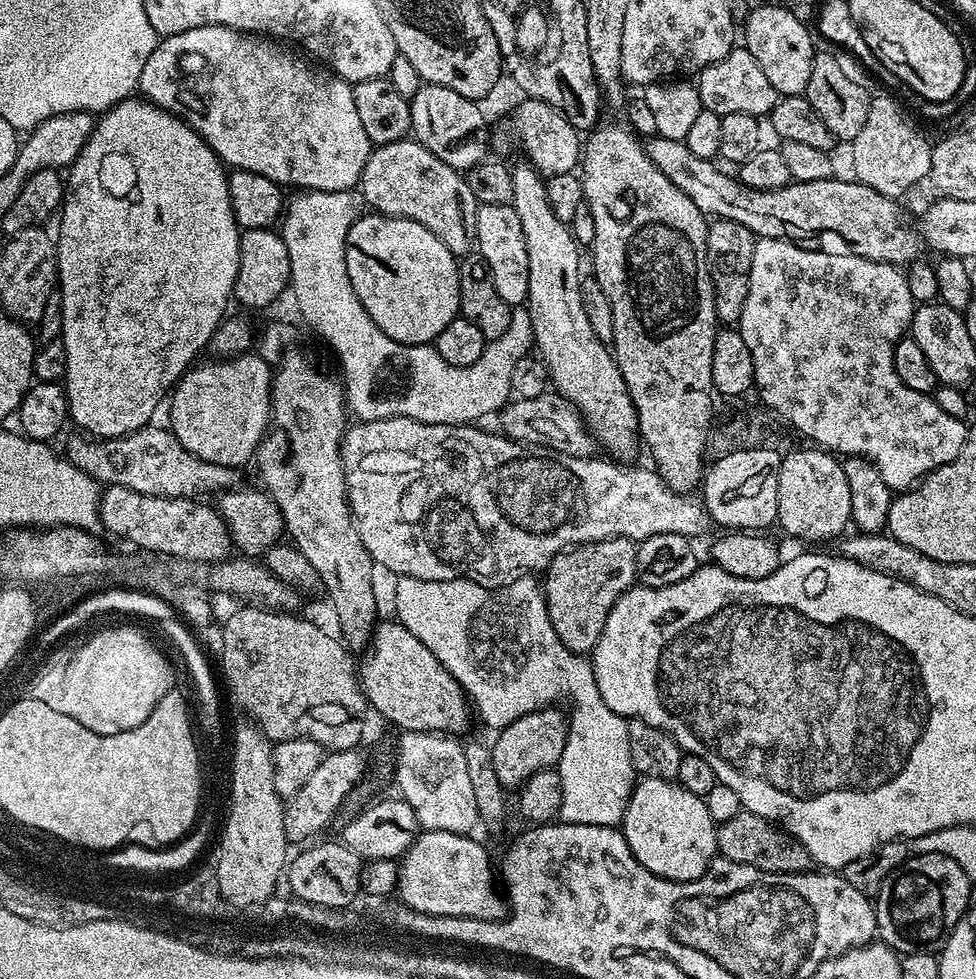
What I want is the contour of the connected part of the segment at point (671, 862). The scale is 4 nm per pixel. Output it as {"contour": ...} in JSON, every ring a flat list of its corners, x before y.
{"contour":[[645,776,633,787,628,799,622,838,646,870,667,880,697,880,717,859,717,827,707,810,705,797,690,794,690,790,673,781]]}

